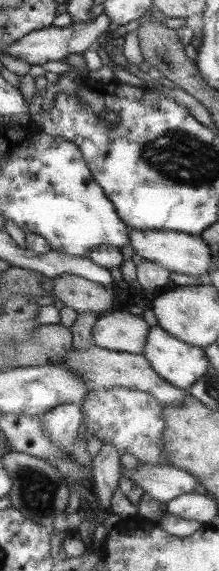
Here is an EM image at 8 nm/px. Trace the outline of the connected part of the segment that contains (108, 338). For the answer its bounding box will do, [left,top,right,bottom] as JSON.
[93,311,150,354]

